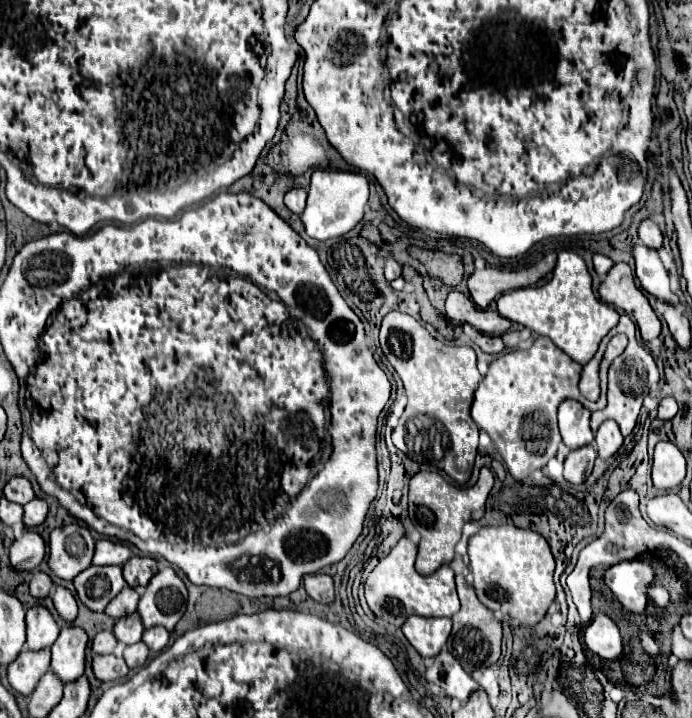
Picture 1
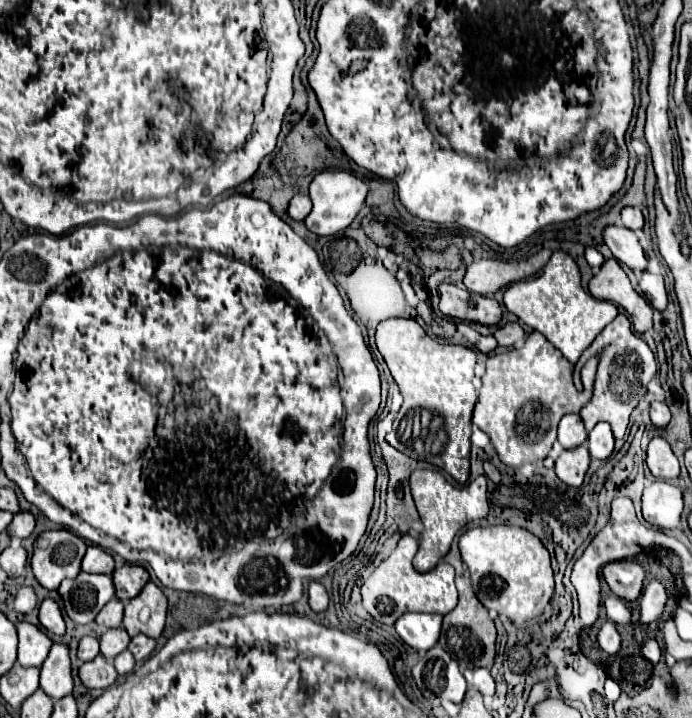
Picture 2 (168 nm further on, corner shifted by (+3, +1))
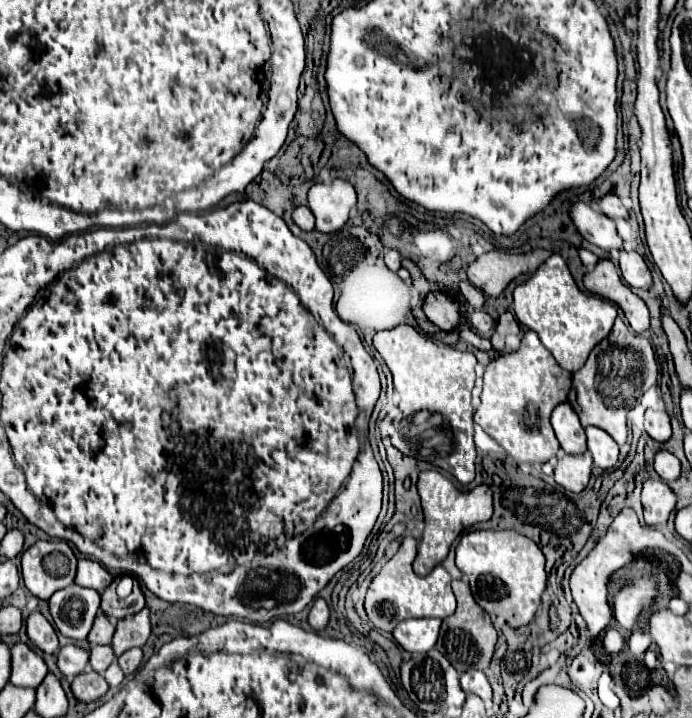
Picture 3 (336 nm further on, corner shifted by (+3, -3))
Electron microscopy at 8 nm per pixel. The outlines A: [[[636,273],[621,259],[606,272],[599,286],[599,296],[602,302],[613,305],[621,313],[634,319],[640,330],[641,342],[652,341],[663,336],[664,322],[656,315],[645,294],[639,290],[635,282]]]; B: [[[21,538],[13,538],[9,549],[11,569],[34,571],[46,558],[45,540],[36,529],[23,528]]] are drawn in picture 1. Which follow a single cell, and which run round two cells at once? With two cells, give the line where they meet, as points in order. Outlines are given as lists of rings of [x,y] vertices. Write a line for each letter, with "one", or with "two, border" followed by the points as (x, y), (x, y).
A: one
B: one

